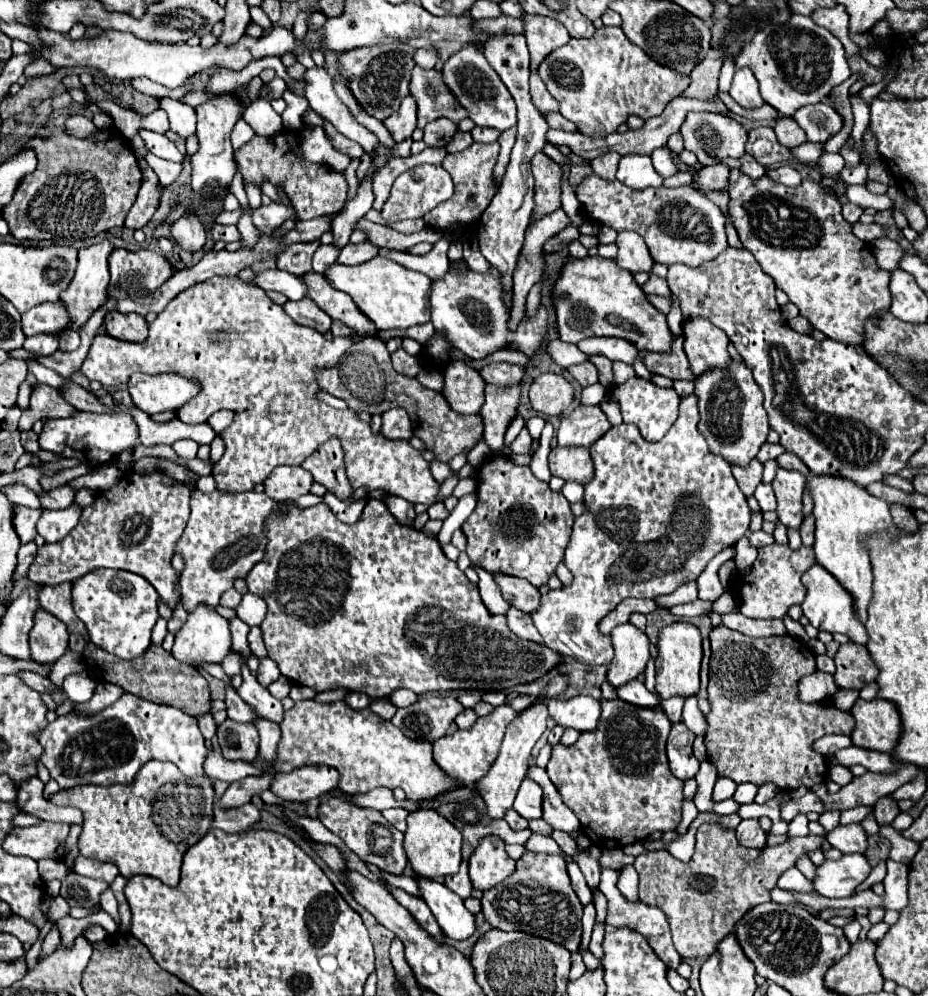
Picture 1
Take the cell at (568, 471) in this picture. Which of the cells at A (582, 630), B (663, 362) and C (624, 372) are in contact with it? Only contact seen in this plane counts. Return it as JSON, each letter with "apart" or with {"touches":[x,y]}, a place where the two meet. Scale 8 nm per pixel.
{"A":{"touches":[592,465]},"B":"apart","C":"apart"}

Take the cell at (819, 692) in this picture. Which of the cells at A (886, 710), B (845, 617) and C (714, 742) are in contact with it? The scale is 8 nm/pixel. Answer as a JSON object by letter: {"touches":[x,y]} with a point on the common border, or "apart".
{"A":"apart","B":"apart","C":{"touches":[798,689]}}

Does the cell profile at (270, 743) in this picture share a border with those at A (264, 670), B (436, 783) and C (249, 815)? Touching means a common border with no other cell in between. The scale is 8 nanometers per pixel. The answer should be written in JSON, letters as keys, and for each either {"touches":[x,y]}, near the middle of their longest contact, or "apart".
{"A":"apart","B":{"touches":[277,743]},"C":"apart"}

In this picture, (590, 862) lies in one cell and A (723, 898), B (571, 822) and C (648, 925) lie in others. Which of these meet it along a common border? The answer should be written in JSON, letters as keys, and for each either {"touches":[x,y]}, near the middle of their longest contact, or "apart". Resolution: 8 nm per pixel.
{"A":"apart","B":"apart","C":{"touches":[600,877]}}

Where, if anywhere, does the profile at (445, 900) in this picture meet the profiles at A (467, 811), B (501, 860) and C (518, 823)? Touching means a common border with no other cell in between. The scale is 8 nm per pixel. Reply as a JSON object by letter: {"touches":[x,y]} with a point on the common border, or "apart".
{"A":"apart","B":"apart","C":"apart"}

